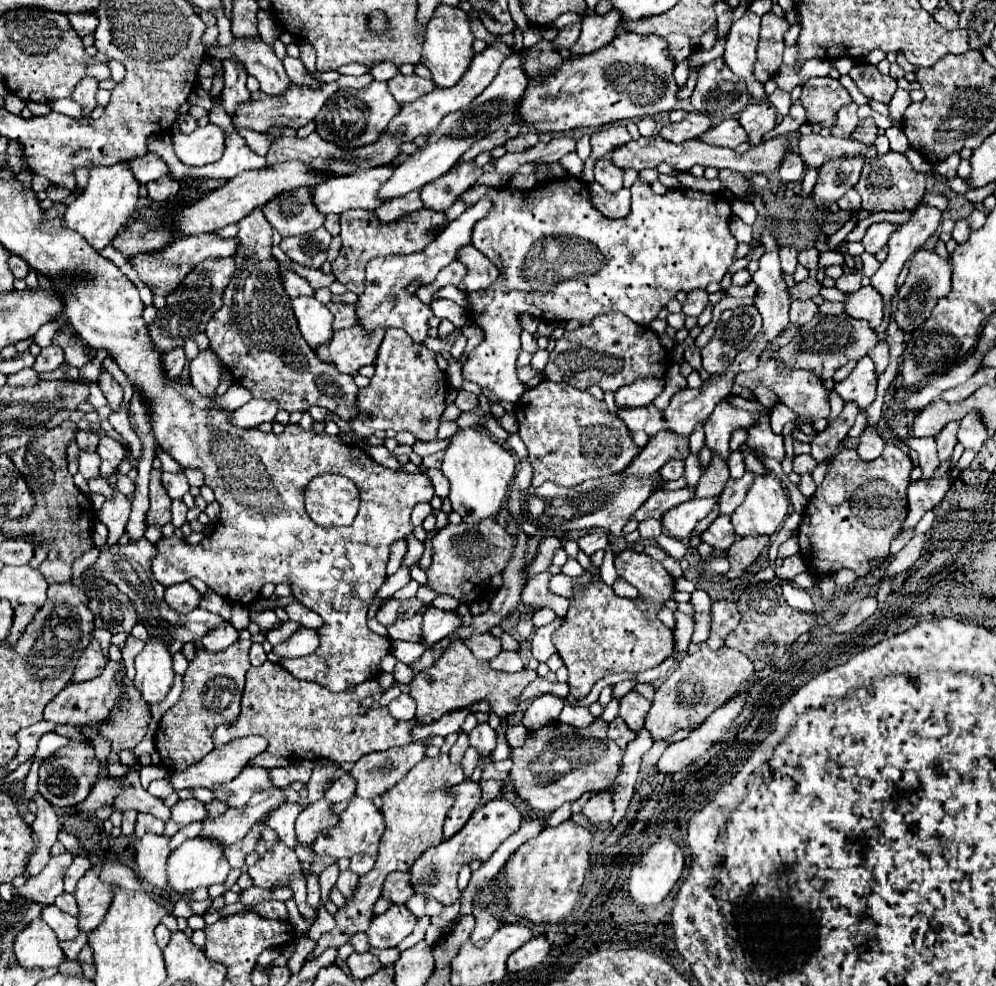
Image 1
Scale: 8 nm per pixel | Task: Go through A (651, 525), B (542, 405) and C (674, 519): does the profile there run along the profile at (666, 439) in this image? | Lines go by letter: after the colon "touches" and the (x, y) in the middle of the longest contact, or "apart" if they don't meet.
A: apart
B: touches (631, 461)
C: apart

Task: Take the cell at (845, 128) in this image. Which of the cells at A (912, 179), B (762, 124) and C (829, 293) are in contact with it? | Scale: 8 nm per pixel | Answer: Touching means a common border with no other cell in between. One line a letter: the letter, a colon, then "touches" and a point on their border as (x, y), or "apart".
A: apart
B: apart
C: apart

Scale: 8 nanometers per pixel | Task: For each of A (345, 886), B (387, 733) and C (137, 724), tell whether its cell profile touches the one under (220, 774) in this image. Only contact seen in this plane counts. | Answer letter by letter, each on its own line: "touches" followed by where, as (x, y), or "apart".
A: apart
B: touches (247, 736)
C: apart

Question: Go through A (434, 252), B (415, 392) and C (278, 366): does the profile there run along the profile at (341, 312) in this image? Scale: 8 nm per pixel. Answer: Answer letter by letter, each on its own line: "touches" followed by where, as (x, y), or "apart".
A: touches (356, 313)
B: apart
C: apart

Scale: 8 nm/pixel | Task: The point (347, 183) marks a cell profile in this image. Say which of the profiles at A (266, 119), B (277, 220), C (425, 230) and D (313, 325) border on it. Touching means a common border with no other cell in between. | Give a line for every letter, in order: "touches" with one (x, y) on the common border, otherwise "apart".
A: apart
B: touches (314, 204)
C: touches (358, 208)
D: apart

